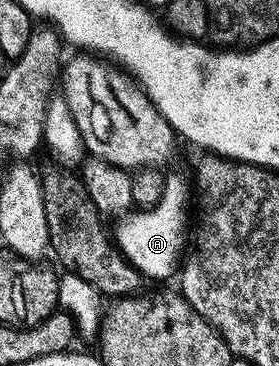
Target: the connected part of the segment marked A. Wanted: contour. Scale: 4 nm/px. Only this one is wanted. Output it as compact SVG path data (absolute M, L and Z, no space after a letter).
M175 173L175 181L173 181L173 187L171 189L164 189L164 194L158 205L154 208L141 209L126 214L122 221L117 235L115 233L115 243L122 254L124 254L126 260L142 273L146 280L153 281L167 281L171 278L173 280L180 274L184 260L186 258L185 245L189 243L191 235L191 227L189 231L189 211L193 209L193 189L192 186L187 183L186 176Z

